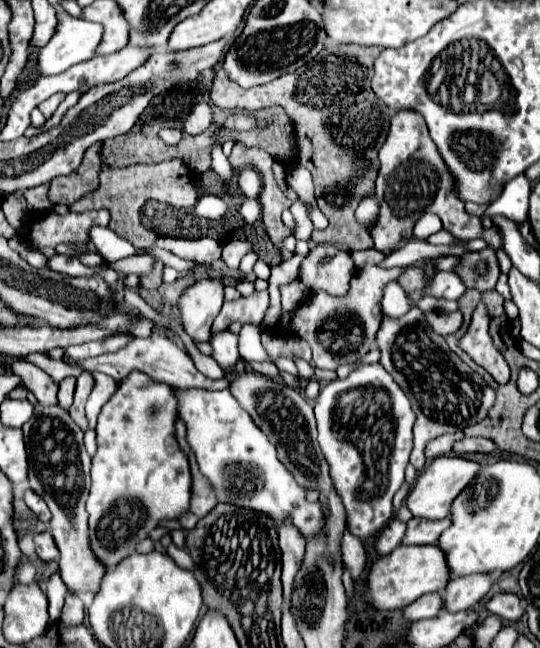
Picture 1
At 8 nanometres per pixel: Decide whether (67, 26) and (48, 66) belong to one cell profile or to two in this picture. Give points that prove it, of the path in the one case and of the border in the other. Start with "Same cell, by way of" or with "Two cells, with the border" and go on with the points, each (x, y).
Same cell, by way of (50, 60)

